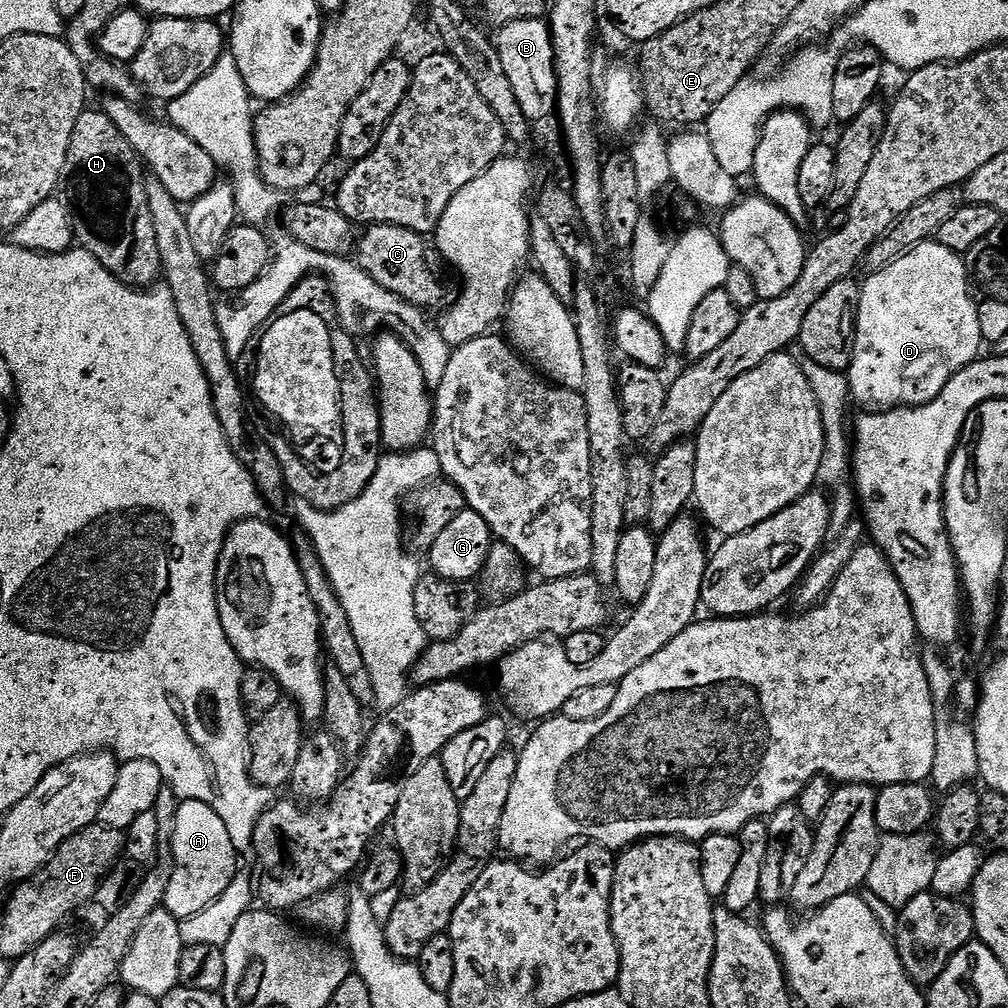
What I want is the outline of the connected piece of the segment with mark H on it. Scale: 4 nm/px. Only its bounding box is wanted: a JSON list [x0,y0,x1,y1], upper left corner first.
[62,110,162,290]

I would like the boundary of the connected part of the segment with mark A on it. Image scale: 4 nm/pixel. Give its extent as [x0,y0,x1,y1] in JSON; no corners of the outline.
[163,800,238,922]

